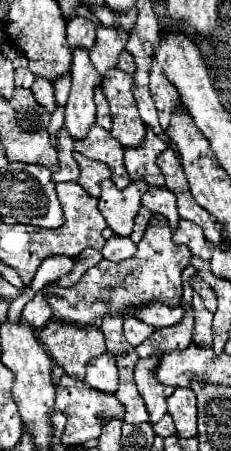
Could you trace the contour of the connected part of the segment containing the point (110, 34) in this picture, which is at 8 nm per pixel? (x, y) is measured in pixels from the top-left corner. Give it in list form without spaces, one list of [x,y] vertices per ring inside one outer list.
[[[97,27],[97,41],[95,41],[93,49],[89,51],[89,57],[91,57],[91,63],[95,65],[95,69],[103,77],[111,69],[117,67],[117,59],[121,55],[121,51],[125,49],[127,39],[129,39],[129,35],[125,31]]]

